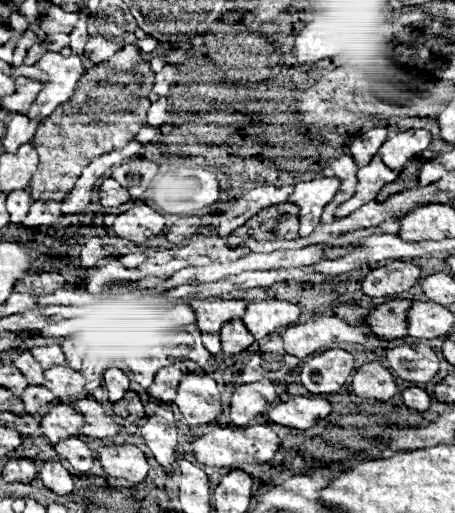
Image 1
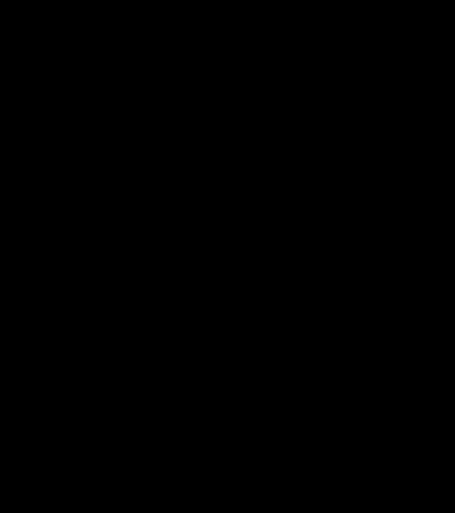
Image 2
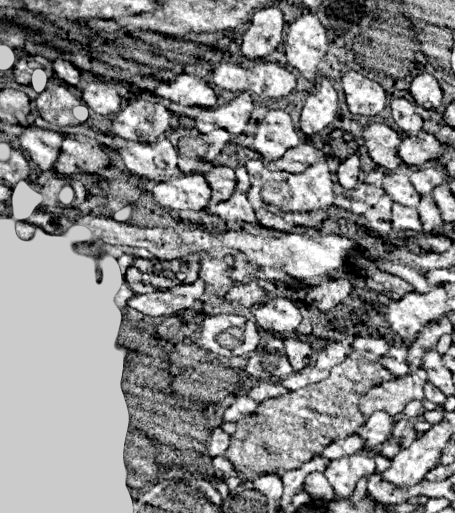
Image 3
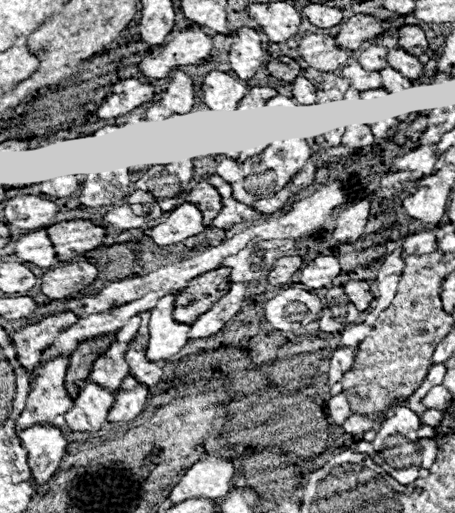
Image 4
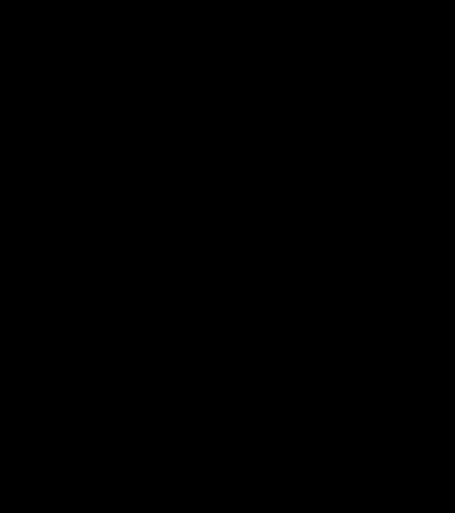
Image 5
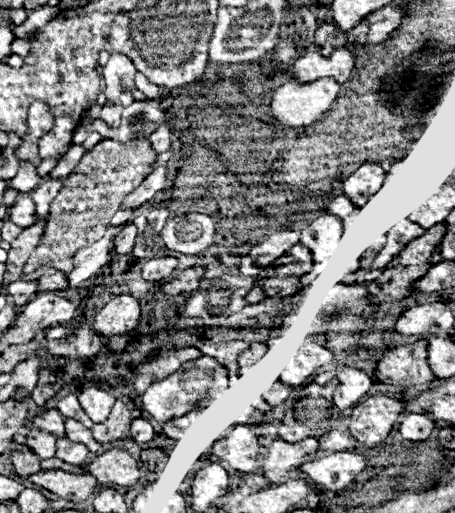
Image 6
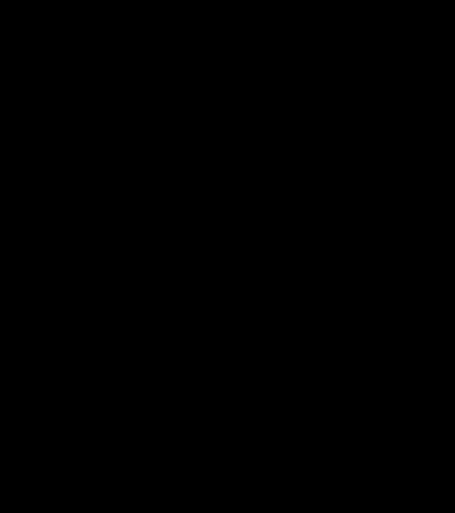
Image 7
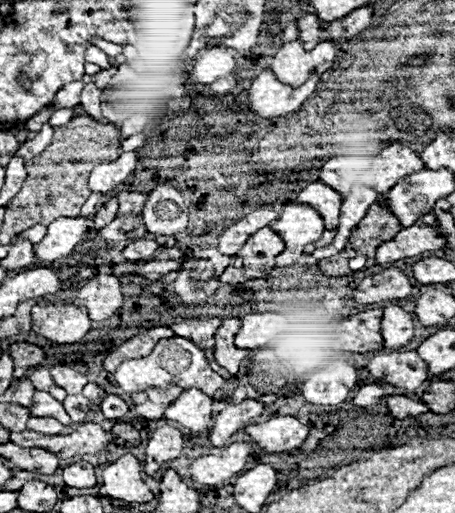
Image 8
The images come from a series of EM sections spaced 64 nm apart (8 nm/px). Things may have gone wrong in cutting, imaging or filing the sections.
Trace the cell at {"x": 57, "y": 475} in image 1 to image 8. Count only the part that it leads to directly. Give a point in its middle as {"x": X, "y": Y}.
{"x": 86, "y": 511}

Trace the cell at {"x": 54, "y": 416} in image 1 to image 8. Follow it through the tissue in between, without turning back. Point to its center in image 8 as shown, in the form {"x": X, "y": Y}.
{"x": 39, "y": 460}

